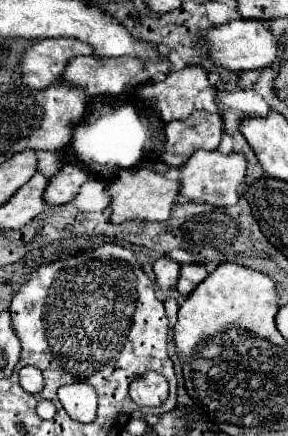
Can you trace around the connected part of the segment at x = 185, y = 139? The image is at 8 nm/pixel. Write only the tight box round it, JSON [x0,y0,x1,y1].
[159,113,223,167]

